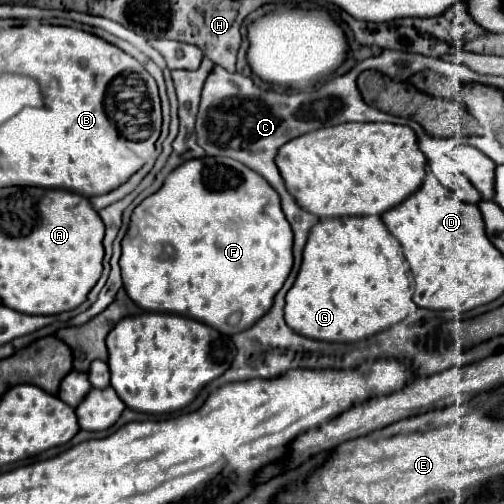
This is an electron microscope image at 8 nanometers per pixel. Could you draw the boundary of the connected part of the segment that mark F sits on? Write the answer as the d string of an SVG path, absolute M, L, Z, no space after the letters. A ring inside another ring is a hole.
M204 156L192 162L184 162L180 166L180 170L172 170L172 174L168 174L164 186L144 198L132 212L132 220L128 226L128 232L122 240L122 258L120 258L120 268L122 268L122 282L124 288L128 292L128 296L146 312L172 312L172 314L180 314L180 316L188 316L194 320L200 320L216 330L220 330L222 334L238 334L242 330L248 330L256 320L260 320L272 306L272 298L276 296L276 292L280 290L280 286L284 284L284 280L288 278L290 270L292 270L292 228L280 208L280 196L278 192L254 170L250 170L248 166L232 160L232 158L224 158L224 156Z

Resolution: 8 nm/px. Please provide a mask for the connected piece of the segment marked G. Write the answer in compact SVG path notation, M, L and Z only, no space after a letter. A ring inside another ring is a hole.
M344 216L320 220L304 246L304 260L294 286L286 294L286 324L306 338L324 342L358 342L404 320L412 306L414 277L400 242L388 234L380 216Z

